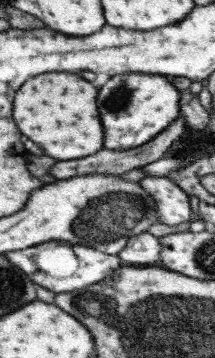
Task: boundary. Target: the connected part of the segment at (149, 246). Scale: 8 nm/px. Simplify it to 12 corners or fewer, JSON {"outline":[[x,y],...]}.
{"outline":[[148,232],[131,237],[116,255],[123,265],[159,261],[159,239]]}

